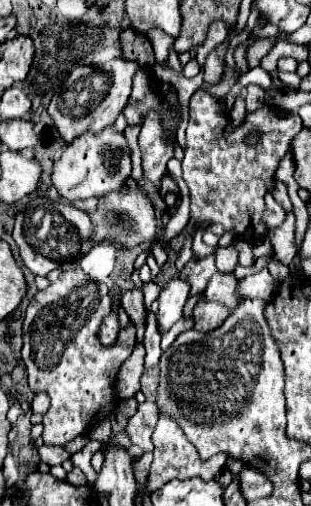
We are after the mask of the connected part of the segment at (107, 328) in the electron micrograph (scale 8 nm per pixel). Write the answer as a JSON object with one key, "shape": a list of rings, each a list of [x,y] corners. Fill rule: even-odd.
{"shape":[[[110,312],[108,318],[104,318],[104,324],[100,326],[100,338],[102,338],[102,344],[112,344],[112,340],[116,340],[116,332],[118,332],[120,324],[116,320],[116,314]]]}

